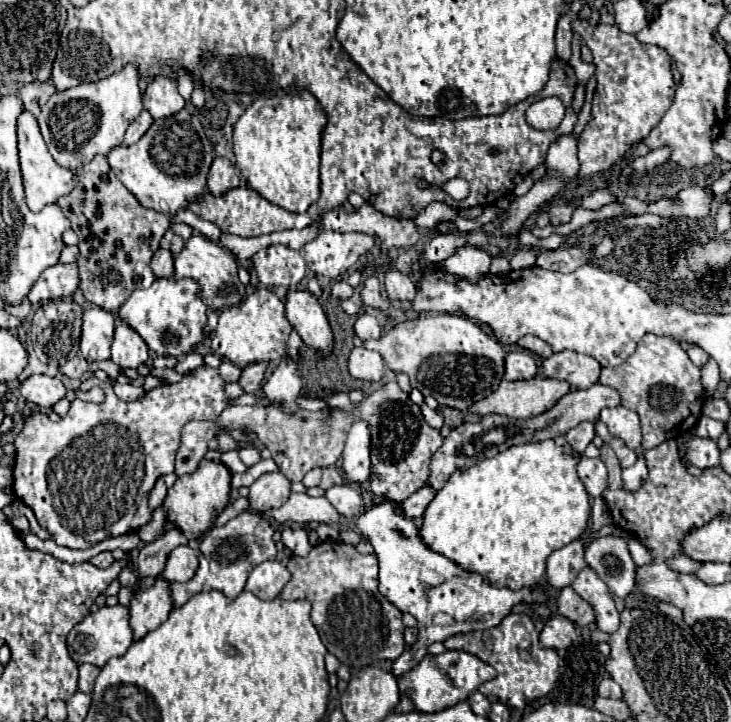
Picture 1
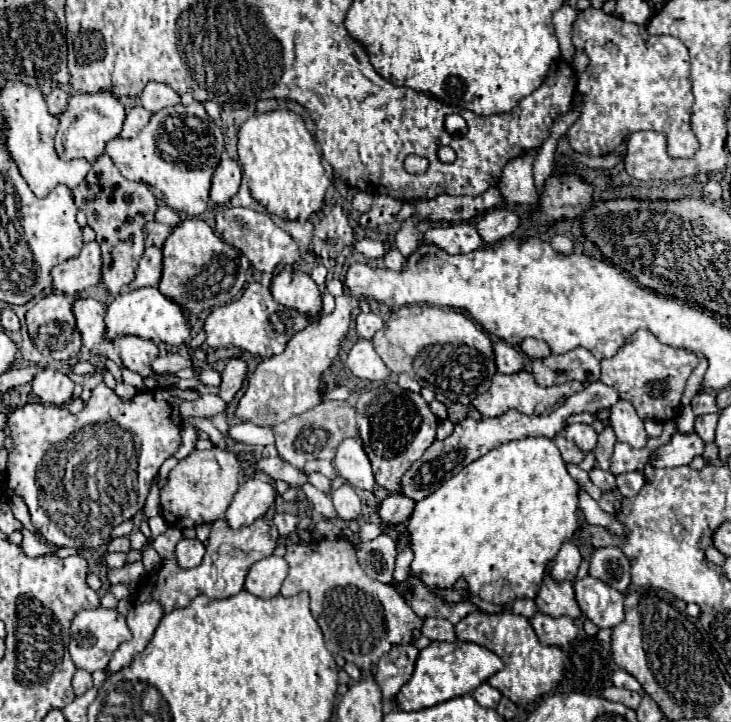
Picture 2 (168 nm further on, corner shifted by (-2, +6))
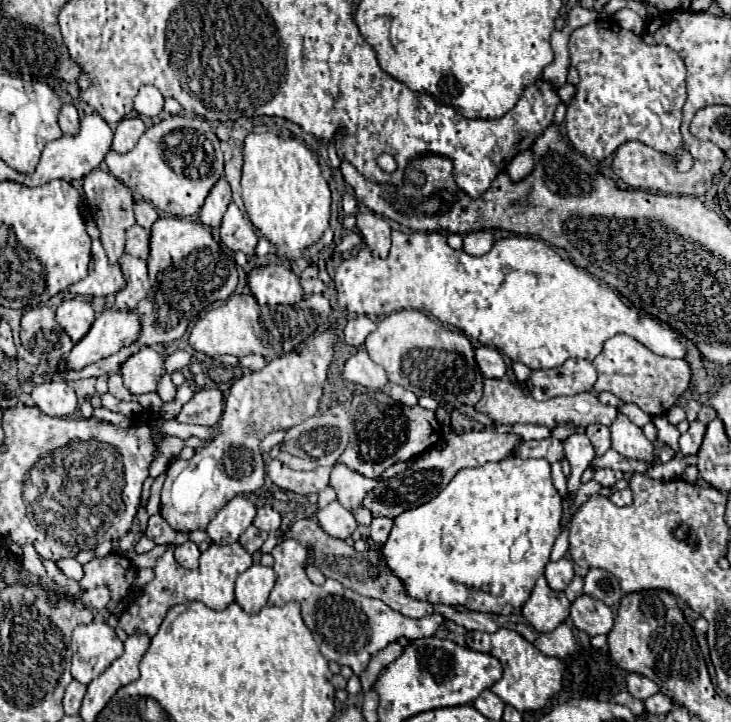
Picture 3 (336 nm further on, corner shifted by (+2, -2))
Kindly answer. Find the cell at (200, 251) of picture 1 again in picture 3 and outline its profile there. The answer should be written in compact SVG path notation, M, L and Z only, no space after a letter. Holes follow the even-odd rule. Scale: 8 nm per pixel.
M164 216L160 218L154 226L152 226L152 236L150 236L150 256L148 256L148 274L150 274L150 292L148 296L138 304L138 314L140 314L140 322L142 322L142 332L138 342L134 342L128 348L122 348L118 354L104 358L96 364L90 364L86 368L82 368L80 372L76 370L62 370L62 372L43 373L34 376L34 384L41 384L52 381L72 382L72 380L82 380L82 378L98 378L98 376L106 376L110 372L116 372L118 366L130 356L134 354L138 348L142 346L156 346L156 344L168 344L172 340L178 340L190 322L194 322L198 318L200 312L204 312L210 304L214 302L224 302L228 300L236 286L238 286L238 270L236 270L236 262L234 258L230 258L228 254L222 252L222 248L218 246L218 242L212 238L210 228L206 228L202 222L196 220L186 220L186 218L176 218L176 216Z

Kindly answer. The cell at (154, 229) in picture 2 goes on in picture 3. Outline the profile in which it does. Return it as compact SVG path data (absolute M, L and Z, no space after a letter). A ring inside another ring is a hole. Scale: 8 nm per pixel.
M138 224L132 226L126 232L126 252L136 258L148 260L148 240L150 240L150 230L146 230Z

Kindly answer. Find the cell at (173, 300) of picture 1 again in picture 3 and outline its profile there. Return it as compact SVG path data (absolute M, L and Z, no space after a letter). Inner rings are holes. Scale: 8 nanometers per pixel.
M104 310L92 324L90 332L64 354L64 366L80 370L102 358L116 354L120 348L134 344L140 336L140 316L136 310Z

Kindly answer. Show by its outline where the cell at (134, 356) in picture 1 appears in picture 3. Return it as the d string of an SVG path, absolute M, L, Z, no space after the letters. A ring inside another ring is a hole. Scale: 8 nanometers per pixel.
M144 346L136 354L128 356L128 360L122 364L120 374L124 378L124 386L132 394L148 394L156 392L162 368L164 368L162 356L154 348Z

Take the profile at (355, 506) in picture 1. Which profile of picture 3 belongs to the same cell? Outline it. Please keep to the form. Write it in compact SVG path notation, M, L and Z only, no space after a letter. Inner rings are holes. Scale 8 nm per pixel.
M338 500L330 502L326 508L322 508L318 512L318 522L326 534L330 534L334 538L342 538L342 540L352 536L352 532L358 526L352 512L348 508L344 508Z

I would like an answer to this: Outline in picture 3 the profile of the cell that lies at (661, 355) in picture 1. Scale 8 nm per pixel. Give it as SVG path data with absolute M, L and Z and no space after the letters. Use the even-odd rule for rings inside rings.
M616 334L604 344L602 354L594 358L594 368L598 370L594 392L610 392L624 402L636 404L650 416L666 416L678 396L690 386L690 366L686 360L658 356L626 334Z

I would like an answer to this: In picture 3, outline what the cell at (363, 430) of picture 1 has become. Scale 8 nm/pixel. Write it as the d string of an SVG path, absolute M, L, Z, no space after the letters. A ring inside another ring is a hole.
M334 464L330 474L330 486L336 490L338 500L348 510L354 510L362 504L364 496L376 486L376 480L360 476L358 472L352 472L346 464Z

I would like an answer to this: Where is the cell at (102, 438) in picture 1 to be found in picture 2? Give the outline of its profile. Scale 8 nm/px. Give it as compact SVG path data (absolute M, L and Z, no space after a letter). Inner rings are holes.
M102 382L92 390L92 398L80 414L70 414L64 406L46 404L16 408L8 416L12 448L2 486L20 494L28 506L32 524L48 544L60 548L100 548L108 542L114 526L142 512L152 478L162 462L178 452L182 430L182 416L178 414L180 400L194 400L196 396L200 394L190 390L156 388L122 400Z

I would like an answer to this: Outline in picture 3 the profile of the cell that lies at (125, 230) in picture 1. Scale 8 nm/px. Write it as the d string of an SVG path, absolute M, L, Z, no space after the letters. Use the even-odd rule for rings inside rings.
M92 170L88 176L84 176L82 190L84 190L86 204L88 204L94 220L96 220L96 226L100 230L100 242L104 244L106 256L108 256L108 260L112 260L112 264L118 264L118 260L124 256L126 230L132 224L136 224L134 194L128 186L124 186L118 178L114 178L110 172L104 172L104 170Z

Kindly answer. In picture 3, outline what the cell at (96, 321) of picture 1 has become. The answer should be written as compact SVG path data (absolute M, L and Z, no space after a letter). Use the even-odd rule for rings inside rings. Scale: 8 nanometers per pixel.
M78 298L64 300L56 308L56 320L58 324L66 330L66 334L72 338L72 342L80 342L86 334L88 328L94 324L94 310L88 302L82 302Z

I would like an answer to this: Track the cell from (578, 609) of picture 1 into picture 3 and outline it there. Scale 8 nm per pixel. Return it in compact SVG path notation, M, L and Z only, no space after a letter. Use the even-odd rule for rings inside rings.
M540 576L536 580L532 596L522 608L522 614L536 632L552 632L570 616L570 600L564 592L552 590L546 578Z

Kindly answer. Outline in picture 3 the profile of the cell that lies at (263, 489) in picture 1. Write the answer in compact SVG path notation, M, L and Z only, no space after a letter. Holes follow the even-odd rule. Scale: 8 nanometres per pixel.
M240 494L232 498L208 524L206 532L212 542L216 544L232 544L240 538L240 534L254 522L256 518L256 506L254 502Z

